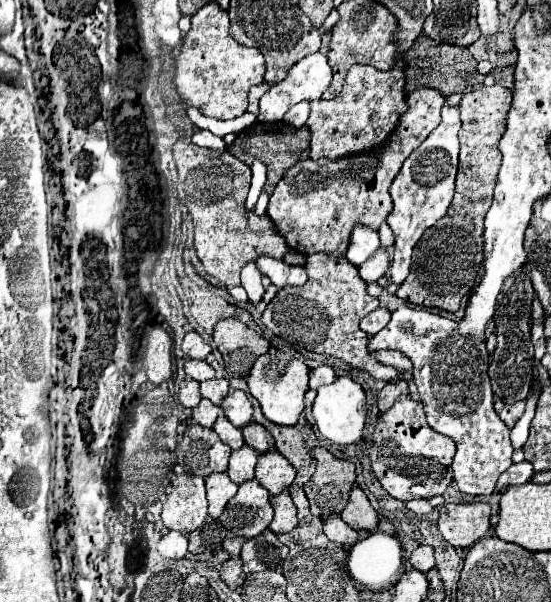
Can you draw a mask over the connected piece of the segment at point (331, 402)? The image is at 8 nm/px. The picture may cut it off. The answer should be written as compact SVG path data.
M338 377L334 383L320 387L318 397L314 401L314 419L316 427L322 433L322 437L330 439L332 443L338 445L356 445L364 439L364 427L366 427L366 393L360 383L356 383L350 377Z

